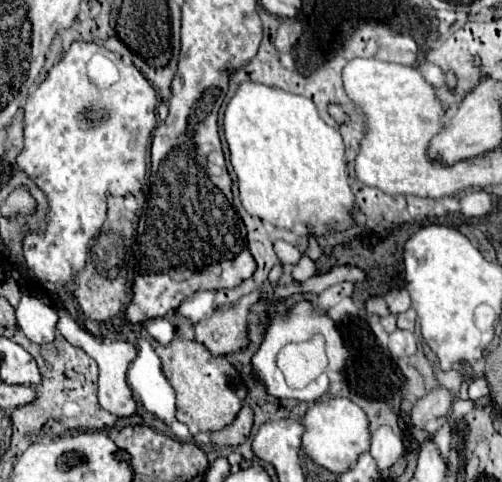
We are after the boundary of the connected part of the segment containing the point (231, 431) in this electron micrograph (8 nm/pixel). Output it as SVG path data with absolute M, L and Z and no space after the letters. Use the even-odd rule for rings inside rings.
M245 404L239 410L239 416L227 428L211 432L209 438L217 446L239 446L249 438L251 426L253 426L253 410Z

